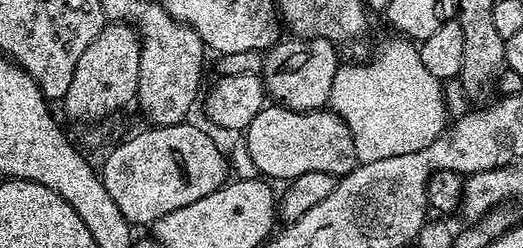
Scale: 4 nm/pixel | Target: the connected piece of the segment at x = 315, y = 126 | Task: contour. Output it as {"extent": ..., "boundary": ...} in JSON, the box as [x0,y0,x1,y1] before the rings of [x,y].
{"extent":[242,105,358,181],"boundary":[[[266,105],[258,117],[250,121],[242,139],[248,150],[249,161],[268,181],[291,181],[302,177],[302,173],[330,173],[343,177],[358,165],[354,137],[348,126],[331,109],[295,111],[289,107]]]}

